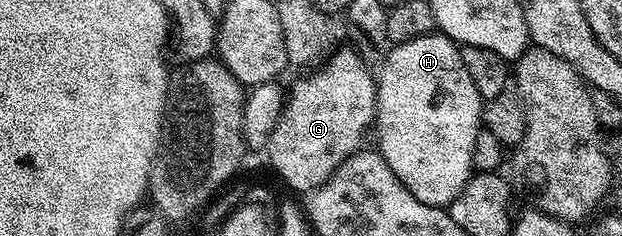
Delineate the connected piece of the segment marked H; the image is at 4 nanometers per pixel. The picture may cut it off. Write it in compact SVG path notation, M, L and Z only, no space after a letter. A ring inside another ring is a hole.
M434 31L427 37L411 39L402 45L394 45L388 51L390 53L386 55L385 62L381 65L381 73L379 69L375 77L377 82L375 133L377 129L378 145L376 145L376 148L387 163L387 167L391 167L391 171L395 171L399 183L403 183L403 187L407 187L407 191L411 191L411 195L415 195L415 199L419 199L428 205L447 207L459 195L459 191L463 191L463 187L469 182L470 176L474 172L471 150L475 148L475 135L477 134L477 130L482 128L483 125L481 119L481 111L483 108L481 96L479 95L479 91L475 91L475 83L471 83L471 75L467 75L467 67L463 67L461 50L457 42L452 41L450 37L446 37L440 32Z

